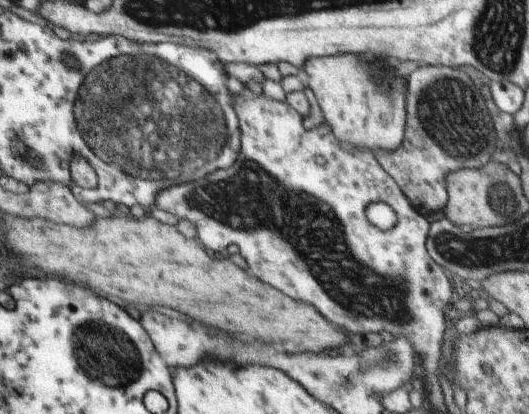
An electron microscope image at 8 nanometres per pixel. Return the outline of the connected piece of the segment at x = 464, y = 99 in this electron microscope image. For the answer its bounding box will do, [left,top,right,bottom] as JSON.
[374,67,496,215]

